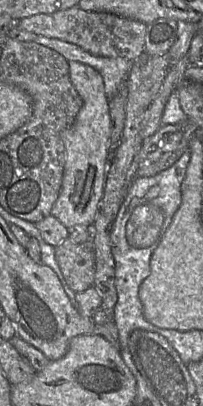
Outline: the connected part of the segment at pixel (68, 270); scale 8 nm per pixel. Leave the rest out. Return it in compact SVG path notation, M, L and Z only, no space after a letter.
M65 239L55 247L55 258L67 286L76 293L94 286L94 252L83 244Z

